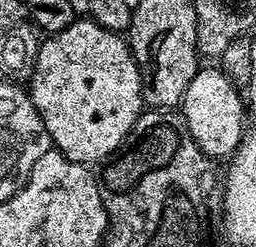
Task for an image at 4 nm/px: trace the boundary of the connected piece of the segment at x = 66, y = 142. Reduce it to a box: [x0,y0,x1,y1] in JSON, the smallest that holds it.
[27,20,143,164]

